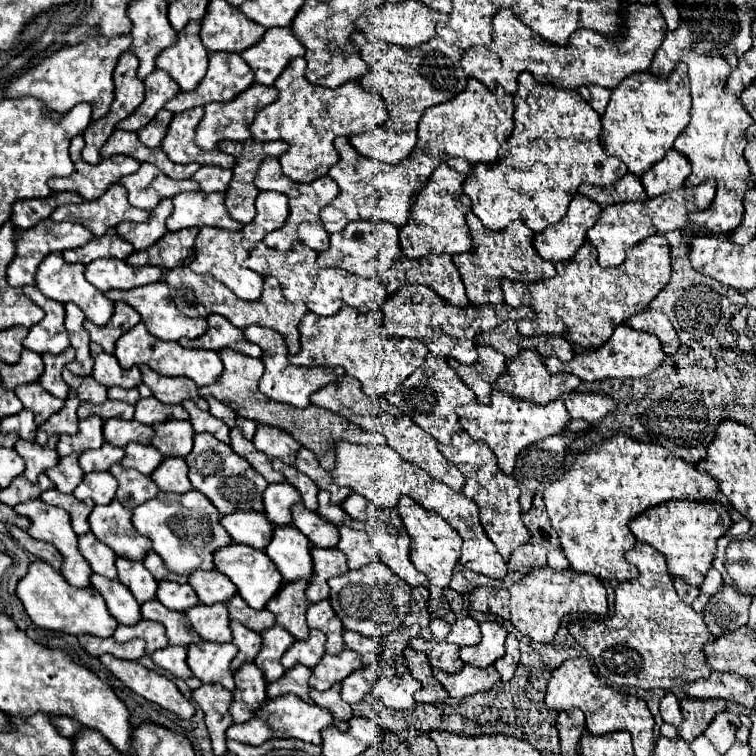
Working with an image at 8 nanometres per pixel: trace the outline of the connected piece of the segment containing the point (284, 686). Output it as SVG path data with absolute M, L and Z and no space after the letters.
M296 665L292 669L288 669L278 681L268 683L266 693L268 697L278 697L278 695L286 695L286 693L294 693L304 701L312 701L310 699L310 687L308 687L308 679L310 679L310 667L304 665Z

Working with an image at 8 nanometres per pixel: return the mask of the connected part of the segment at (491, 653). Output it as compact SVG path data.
M482 621L480 631L480 645L460 647L460 659L472 667L488 667L504 655L504 639L508 635L506 627L496 621Z

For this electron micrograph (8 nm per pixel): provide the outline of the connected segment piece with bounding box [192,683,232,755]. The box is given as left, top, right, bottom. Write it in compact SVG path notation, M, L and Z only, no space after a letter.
M210 683L210 685L200 685L196 691L192 691L192 699L204 711L214 755L224 755L226 753L226 729L232 725L232 717L228 713L232 693L220 687L220 683Z

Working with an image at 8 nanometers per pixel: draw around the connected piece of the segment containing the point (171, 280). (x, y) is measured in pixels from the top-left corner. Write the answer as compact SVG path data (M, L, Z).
M180 267L180 269L170 269L166 275L166 283L170 285L170 295L176 303L176 307L188 315L188 317L206 317L204 313L218 313L226 317L232 325L244 329L248 325L258 325L258 327L270 327L278 331L290 349L290 355L296 355L300 351L300 333L298 333L298 323L300 319L308 313L308 307L304 303L290 303L280 289L280 283L274 277L264 277L264 293L258 301L242 301L236 295L232 295L224 283L210 275L200 275L194 273L190 267Z

